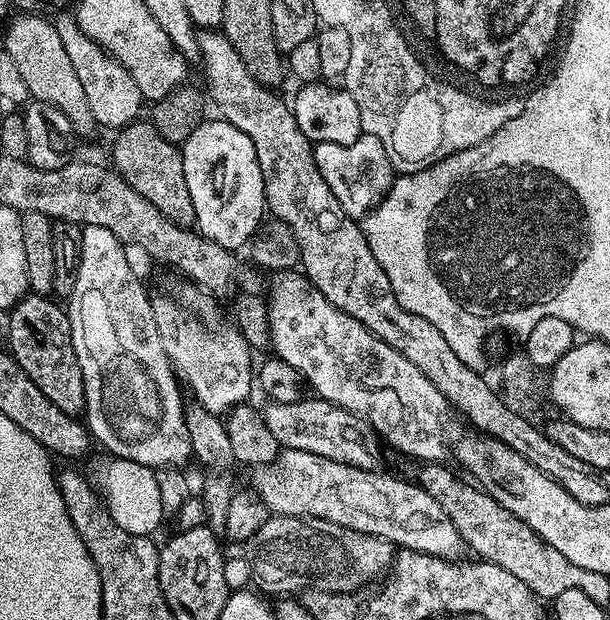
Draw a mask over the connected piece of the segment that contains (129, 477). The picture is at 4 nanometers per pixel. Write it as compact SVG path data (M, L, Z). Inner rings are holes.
M114 457L104 459L94 473L91 473L91 479L112 519L131 535L145 537L156 534L155 531L165 520L156 470L150 465L135 463L133 460Z

